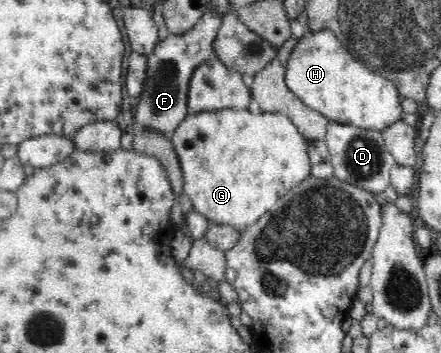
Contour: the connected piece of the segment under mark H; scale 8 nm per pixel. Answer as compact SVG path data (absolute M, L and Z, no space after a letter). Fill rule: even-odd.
M330 30L319 32L307 31L305 36L296 39L295 46L287 58L286 71L283 80L287 88L306 105L307 108L321 113L330 122L348 124L360 129L371 129L381 132L395 121L402 120L402 107L400 95L394 83L382 75L367 69L348 49L342 45L338 36Z

